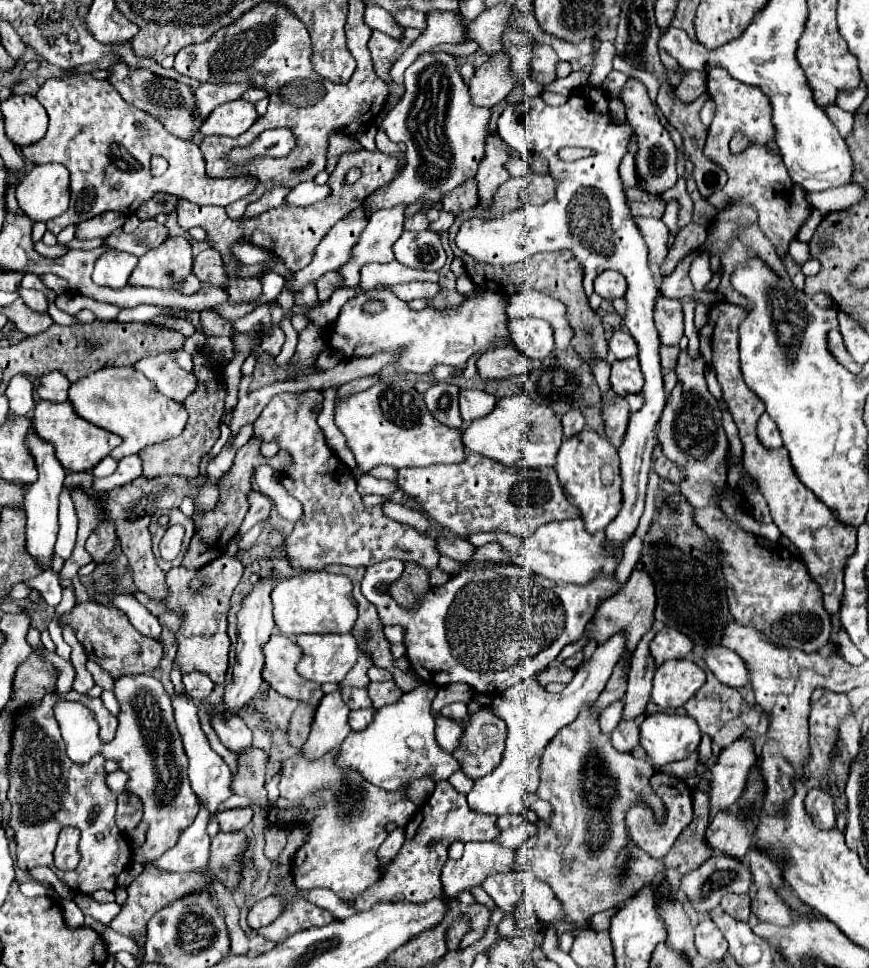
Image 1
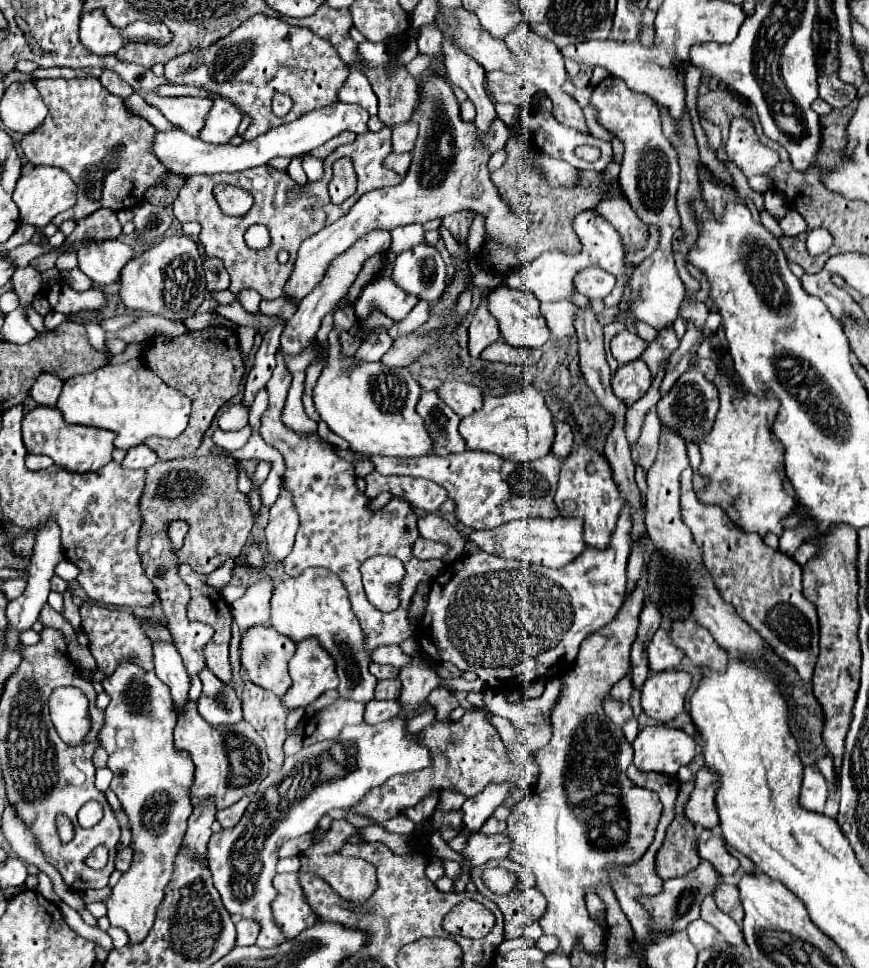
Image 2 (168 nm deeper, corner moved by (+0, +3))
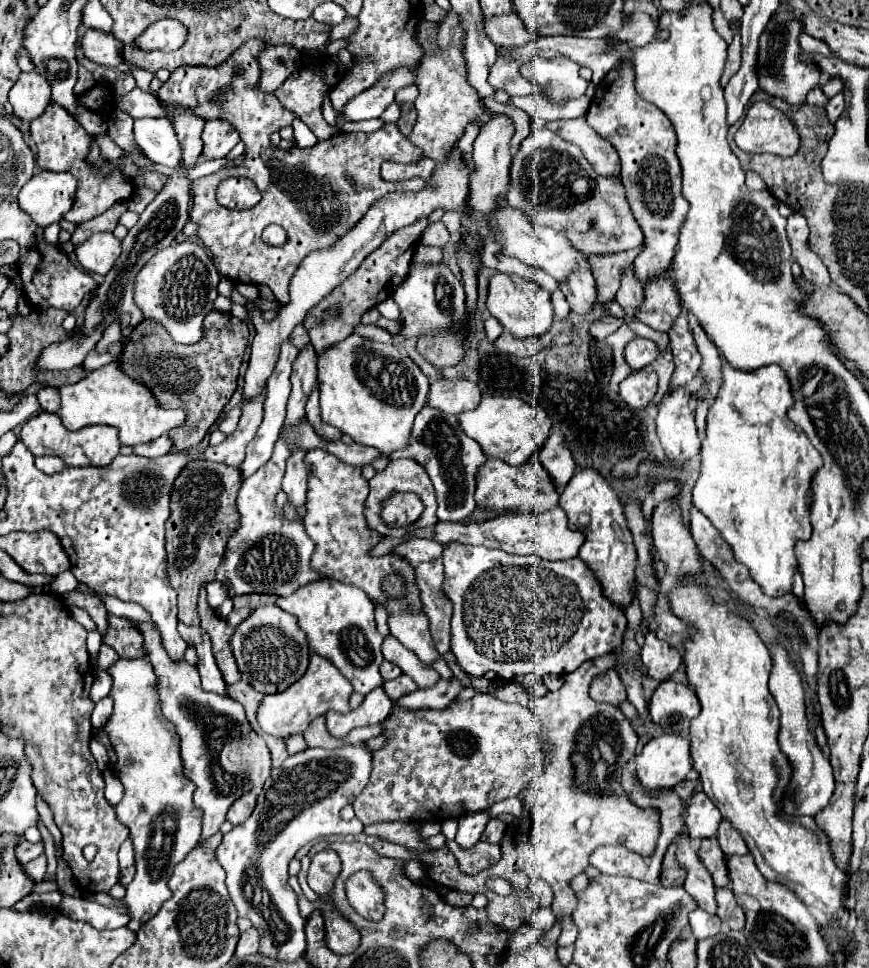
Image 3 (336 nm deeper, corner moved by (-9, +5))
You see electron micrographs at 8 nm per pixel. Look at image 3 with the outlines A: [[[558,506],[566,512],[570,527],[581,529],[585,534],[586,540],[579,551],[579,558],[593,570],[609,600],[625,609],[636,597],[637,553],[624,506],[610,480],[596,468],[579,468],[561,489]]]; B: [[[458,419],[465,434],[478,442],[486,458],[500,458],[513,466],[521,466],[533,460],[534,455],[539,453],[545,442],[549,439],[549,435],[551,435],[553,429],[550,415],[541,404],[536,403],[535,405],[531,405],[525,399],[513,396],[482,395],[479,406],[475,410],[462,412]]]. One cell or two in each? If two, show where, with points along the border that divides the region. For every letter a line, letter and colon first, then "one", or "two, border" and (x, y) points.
A: one
B: one

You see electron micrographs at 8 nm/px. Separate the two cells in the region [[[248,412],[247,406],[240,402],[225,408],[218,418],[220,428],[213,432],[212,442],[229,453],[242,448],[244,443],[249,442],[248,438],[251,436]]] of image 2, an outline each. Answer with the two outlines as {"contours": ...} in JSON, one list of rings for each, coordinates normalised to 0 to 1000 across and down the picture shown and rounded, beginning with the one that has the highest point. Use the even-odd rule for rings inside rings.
{"contours":[[[[276,415],[267,417],[259,421],[253,432],[251,432],[252,444],[255,445],[272,445],[287,440],[287,423],[280,419]]],[[[287,439],[272,445],[255,445],[251,443],[245,446],[243,455],[249,461],[267,468],[269,465],[272,466],[278,463],[281,458],[287,457],[285,452],[288,450],[289,440]]]]}

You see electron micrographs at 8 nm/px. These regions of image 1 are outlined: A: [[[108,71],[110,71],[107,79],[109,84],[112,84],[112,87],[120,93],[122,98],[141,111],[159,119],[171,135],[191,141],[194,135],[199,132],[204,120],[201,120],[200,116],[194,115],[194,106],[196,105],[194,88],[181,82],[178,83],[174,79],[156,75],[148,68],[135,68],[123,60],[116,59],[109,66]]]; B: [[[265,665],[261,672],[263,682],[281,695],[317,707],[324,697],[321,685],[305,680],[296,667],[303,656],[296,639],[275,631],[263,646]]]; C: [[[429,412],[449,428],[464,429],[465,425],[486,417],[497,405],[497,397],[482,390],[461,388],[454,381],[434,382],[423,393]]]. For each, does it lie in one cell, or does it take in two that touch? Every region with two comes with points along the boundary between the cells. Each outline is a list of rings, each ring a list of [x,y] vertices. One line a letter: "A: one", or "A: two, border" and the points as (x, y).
A: one
B: one
C: two, border (461, 388), (458, 395), (458, 408), (461, 418), (466, 424)

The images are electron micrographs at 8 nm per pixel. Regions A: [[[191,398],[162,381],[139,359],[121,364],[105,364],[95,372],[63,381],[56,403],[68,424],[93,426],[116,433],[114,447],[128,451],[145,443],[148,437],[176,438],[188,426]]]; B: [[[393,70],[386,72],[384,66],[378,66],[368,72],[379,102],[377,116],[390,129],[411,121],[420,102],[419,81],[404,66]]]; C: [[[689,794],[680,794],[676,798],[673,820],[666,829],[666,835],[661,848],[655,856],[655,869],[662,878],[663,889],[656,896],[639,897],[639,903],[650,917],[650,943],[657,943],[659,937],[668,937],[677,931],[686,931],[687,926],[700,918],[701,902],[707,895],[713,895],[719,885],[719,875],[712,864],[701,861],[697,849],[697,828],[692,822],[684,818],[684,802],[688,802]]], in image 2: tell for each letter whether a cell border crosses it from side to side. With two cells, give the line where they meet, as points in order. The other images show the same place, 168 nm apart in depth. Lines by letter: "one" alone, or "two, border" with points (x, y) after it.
A: one
B: one
C: two, border (700, 860), (695, 867), (686, 873), (663, 881)

